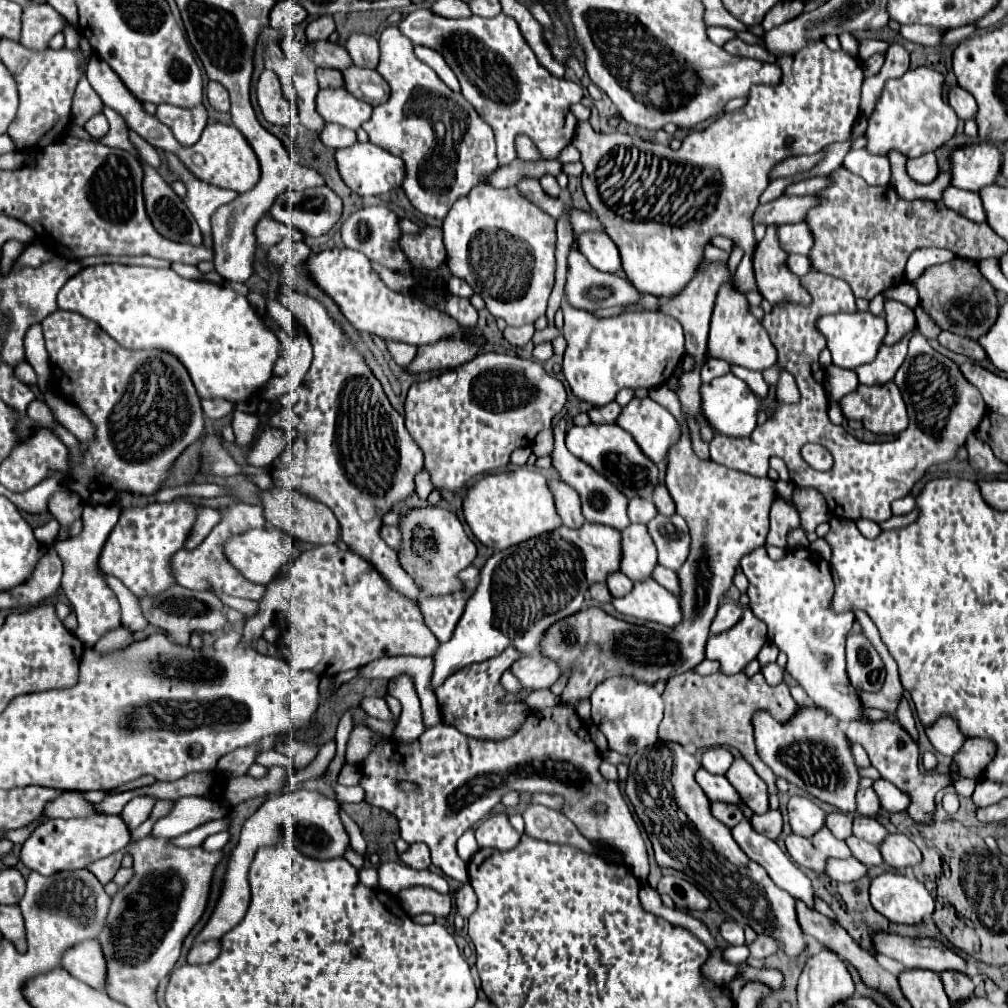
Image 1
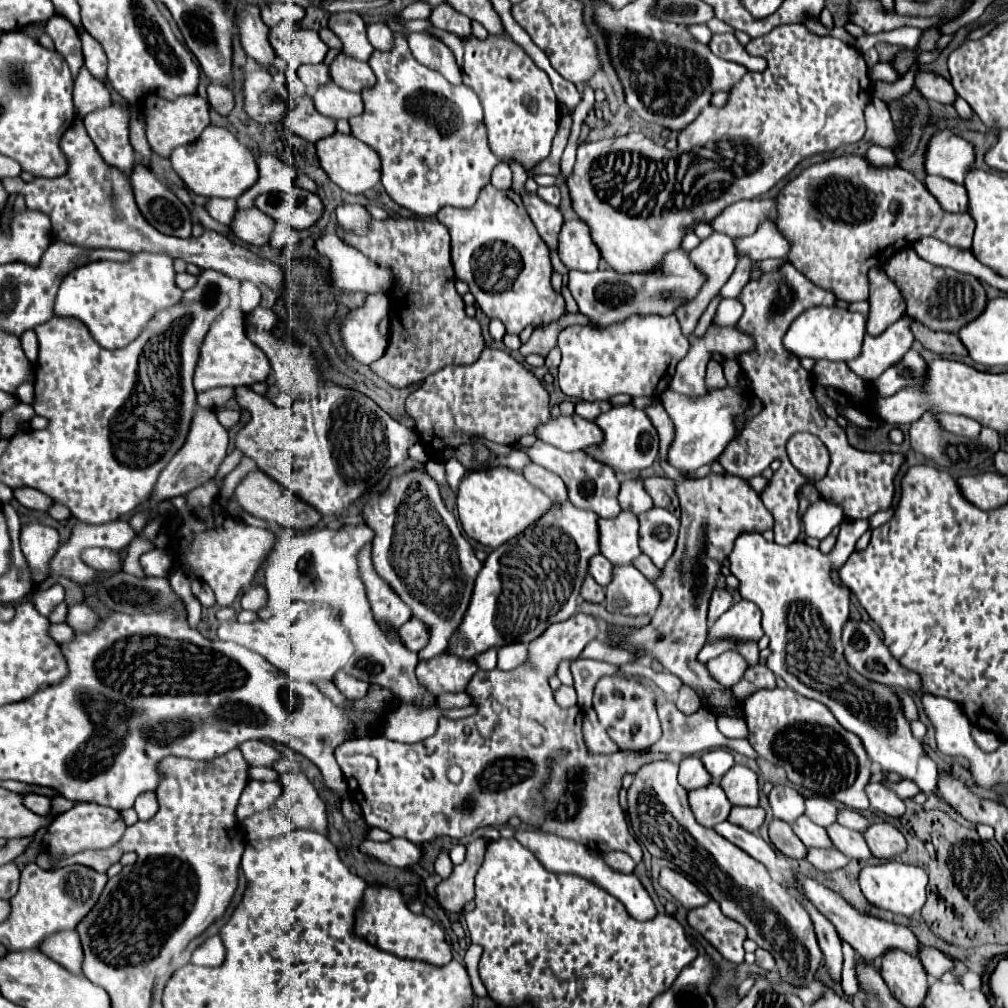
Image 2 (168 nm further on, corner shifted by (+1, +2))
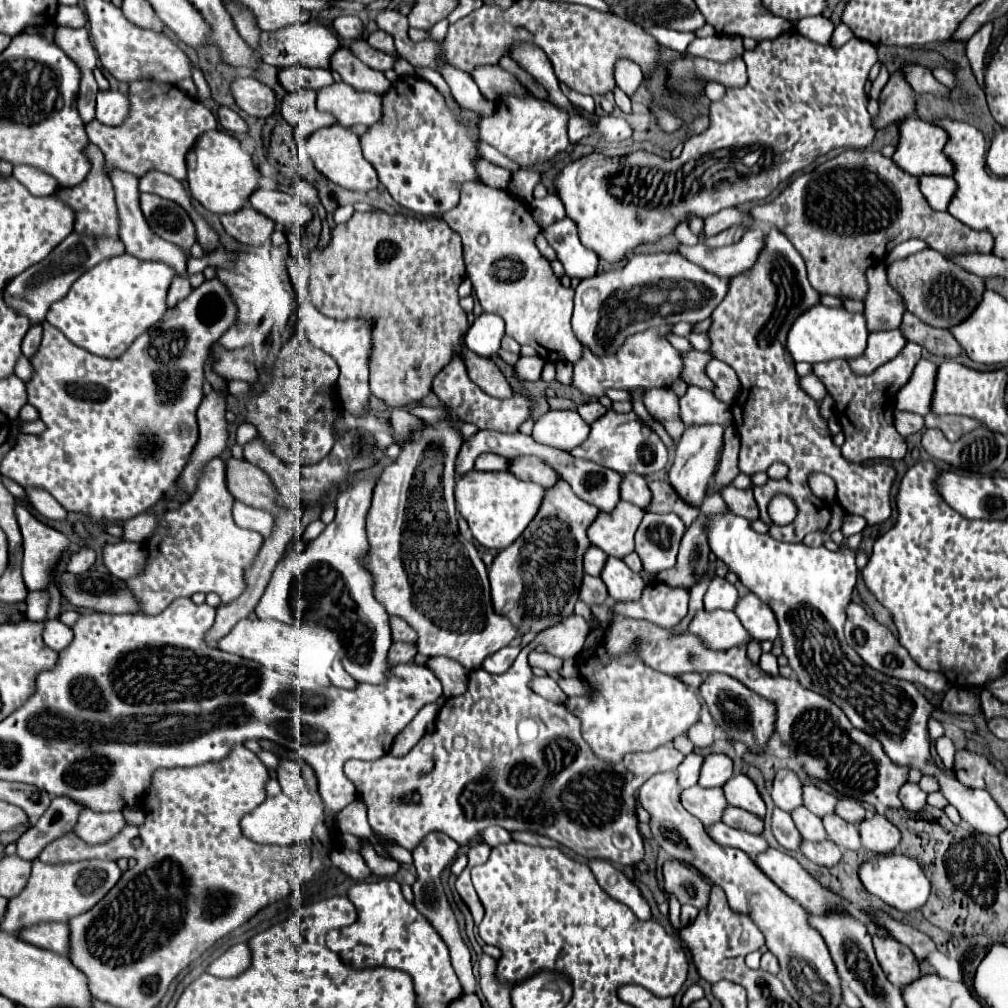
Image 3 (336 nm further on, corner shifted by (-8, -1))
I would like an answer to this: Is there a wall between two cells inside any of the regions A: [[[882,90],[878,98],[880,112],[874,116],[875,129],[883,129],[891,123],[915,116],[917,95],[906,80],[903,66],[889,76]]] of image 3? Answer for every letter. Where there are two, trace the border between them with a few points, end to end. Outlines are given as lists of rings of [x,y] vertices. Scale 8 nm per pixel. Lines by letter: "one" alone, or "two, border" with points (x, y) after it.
A: one

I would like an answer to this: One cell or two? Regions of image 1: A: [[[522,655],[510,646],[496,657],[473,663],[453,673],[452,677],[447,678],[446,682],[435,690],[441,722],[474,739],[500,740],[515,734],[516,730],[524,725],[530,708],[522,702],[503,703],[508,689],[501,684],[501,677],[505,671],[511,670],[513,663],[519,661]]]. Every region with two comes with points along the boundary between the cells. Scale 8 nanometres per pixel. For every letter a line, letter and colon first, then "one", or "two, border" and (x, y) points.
A: one

